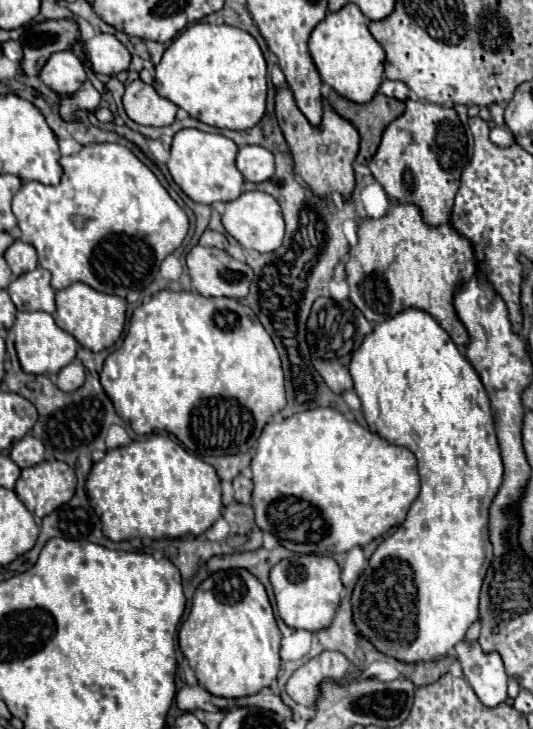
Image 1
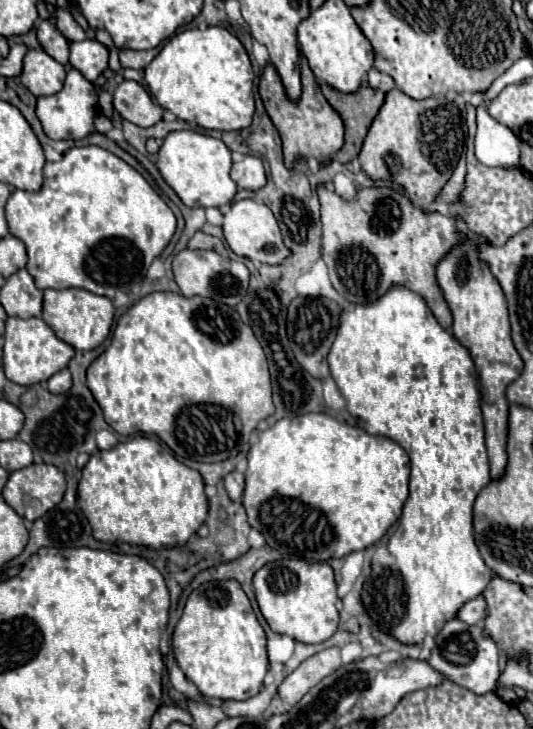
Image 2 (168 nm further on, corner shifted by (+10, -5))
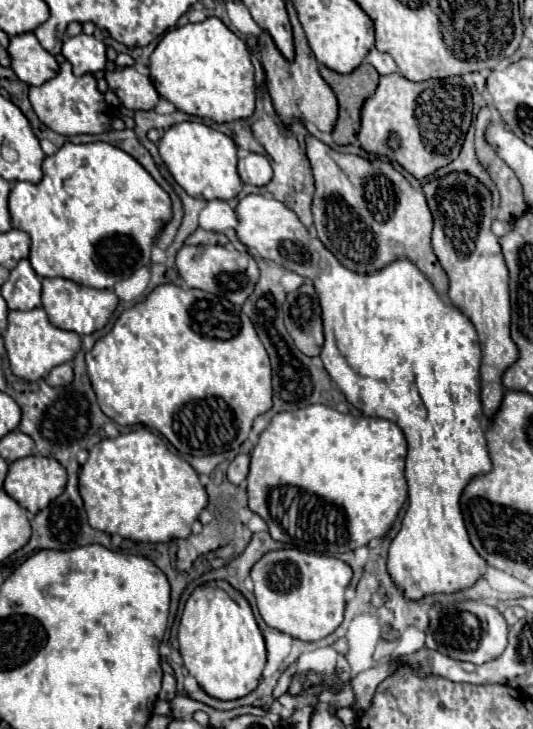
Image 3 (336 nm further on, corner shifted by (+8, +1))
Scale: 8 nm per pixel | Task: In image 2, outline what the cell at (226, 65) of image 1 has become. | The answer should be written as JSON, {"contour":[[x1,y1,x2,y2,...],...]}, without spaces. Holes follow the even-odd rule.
{"contour":[[188,28,178,32,144,70,154,100,180,120,208,130,234,132,248,128,254,116,254,72,242,42,226,28]]}

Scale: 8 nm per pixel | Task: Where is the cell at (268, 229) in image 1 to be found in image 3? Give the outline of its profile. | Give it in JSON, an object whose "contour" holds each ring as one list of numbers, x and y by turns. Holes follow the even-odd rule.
{"contour":[[248,194,246,198,240,200,238,208,238,238,242,244,246,244,248,248,252,248,256,254,260,254,262,258,266,260,274,260,276,264,304,276,304,278,310,278,312,284,314,284,314,290,320,298,320,306,322,306,322,326,324,326,324,344,322,344,322,352,320,352,320,358,324,362,324,368,326,372,330,374,330,378,338,384,338,388,344,392,346,400,352,404,352,406,360,406,360,410,366,414,366,416,378,416,378,418,386,418,390,422,396,422,404,436,408,434,406,442,408,442,408,456,406,456,406,480,408,480,408,510,404,514,404,520,402,520,402,528,398,532,398,536,392,540,392,546,390,546,390,554,388,554,388,570,390,570,390,576,392,580,404,590,406,598,410,600,416,600,424,594,436,594,436,592,456,592,456,590,462,590,462,588,468,588,472,586,482,570,486,568,484,560,480,560,480,556,476,556,476,550,472,548,470,540,468,540,468,534,466,534,466,528,464,528,464,520,460,516,460,492,464,490,464,484,468,484,468,480,472,480,474,476,478,474,486,474,492,470,492,464,490,464,490,458,488,458,488,448,486,448,486,436,484,436,484,428,486,428,486,418,484,418,484,412,482,412,482,402,480,402,480,365,481,365,481,346,478,342,478,334,476,334,476,328,474,324,470,322,470,318,460,310,456,308,452,302,448,302,448,298,440,296,434,286,430,284,430,280,408,260,408,258,398,258,390,264,386,264,384,268,380,270,374,270,374,272,368,272,368,274,360,274,360,272,354,272,354,270,348,270,344,268,338,258,316,238,312,236,306,226,298,220,298,216,282,202,274,200,274,198,264,198,260,194]]}

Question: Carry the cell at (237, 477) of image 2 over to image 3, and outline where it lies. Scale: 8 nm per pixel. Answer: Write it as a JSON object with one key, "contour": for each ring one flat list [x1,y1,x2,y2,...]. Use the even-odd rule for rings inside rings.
{"contour":[[238,454,228,466,228,480,232,484,240,484,242,480,246,480,248,470,250,470,250,456,248,454]]}

